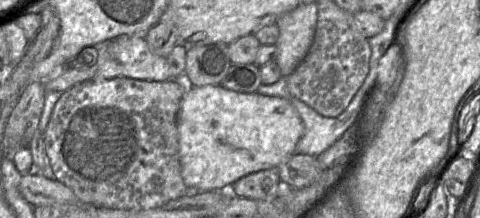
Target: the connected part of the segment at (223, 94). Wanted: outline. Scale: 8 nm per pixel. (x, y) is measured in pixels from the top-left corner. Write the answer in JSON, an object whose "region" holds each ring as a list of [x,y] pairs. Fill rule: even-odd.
{"region":[[[205,85],[188,86],[180,107],[178,132],[182,177],[190,192],[225,191],[240,178],[276,168],[295,153],[304,125],[285,98]]]}

